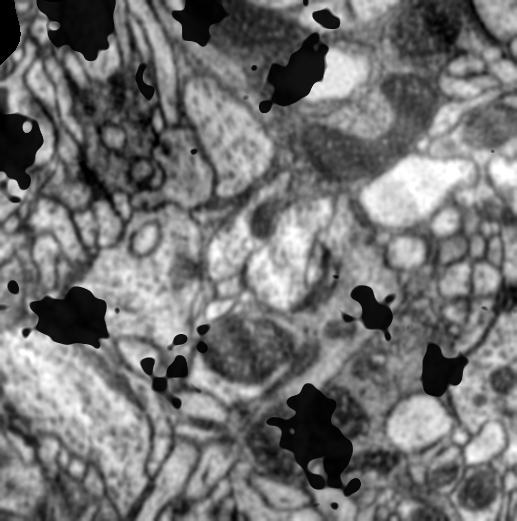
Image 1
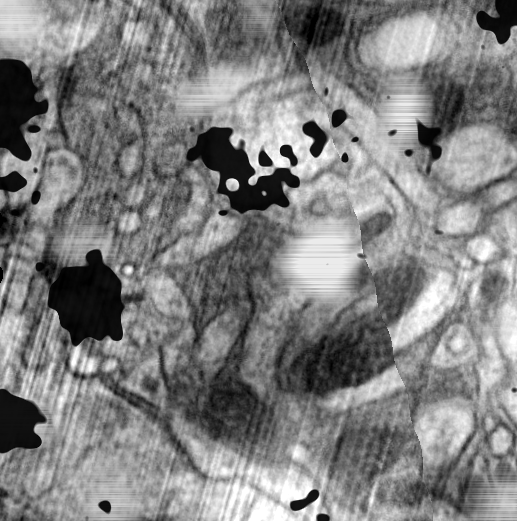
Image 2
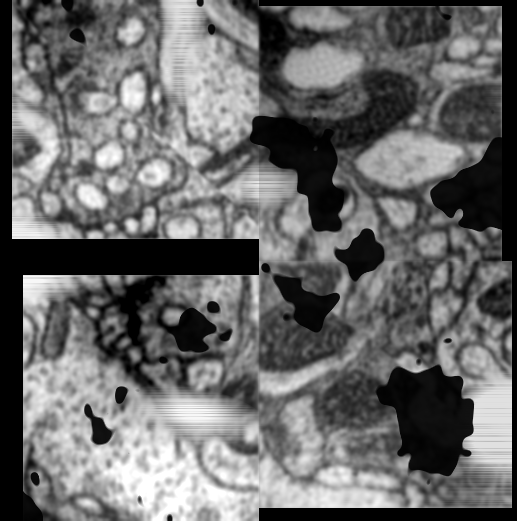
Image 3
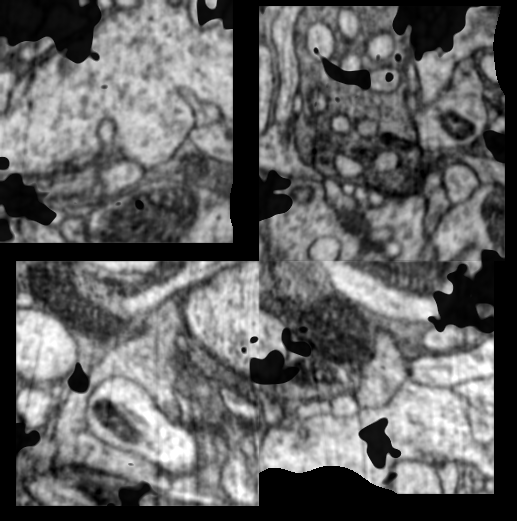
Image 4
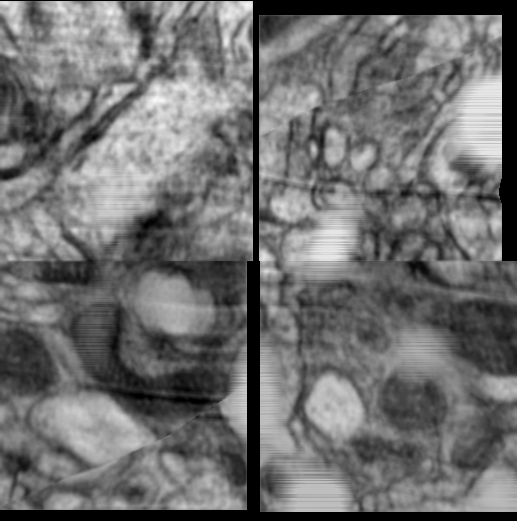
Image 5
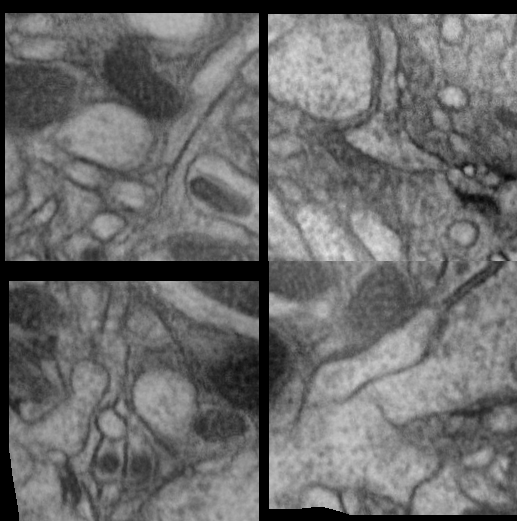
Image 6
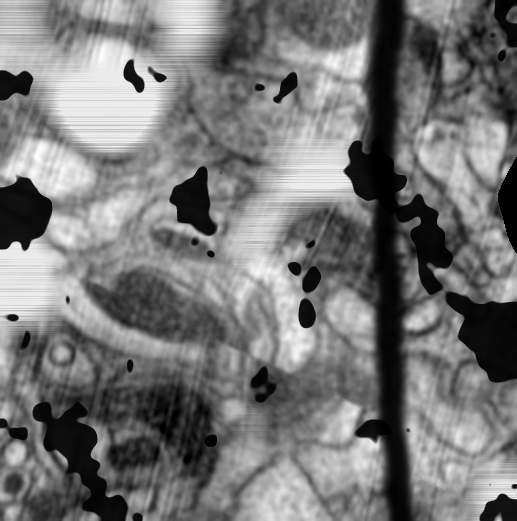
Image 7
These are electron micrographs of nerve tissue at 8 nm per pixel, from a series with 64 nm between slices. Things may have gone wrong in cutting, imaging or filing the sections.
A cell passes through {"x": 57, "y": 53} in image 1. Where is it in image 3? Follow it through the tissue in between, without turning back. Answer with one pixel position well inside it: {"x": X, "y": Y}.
{"x": 62, "y": 82}

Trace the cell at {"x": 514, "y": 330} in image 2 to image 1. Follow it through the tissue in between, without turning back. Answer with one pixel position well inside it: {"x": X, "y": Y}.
{"x": 487, "y": 280}

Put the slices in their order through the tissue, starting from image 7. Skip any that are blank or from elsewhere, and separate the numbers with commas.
7, 2, 6, 4, 3, 5, 1

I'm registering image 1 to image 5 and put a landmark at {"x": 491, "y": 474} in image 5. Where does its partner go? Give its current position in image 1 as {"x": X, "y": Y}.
{"x": 253, "y": 478}

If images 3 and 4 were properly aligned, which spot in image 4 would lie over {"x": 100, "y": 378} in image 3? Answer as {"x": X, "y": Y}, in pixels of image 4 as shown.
{"x": 121, "y": 29}

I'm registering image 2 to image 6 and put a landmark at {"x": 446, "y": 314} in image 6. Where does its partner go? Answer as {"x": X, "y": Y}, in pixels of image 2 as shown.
{"x": 170, "y": 430}

